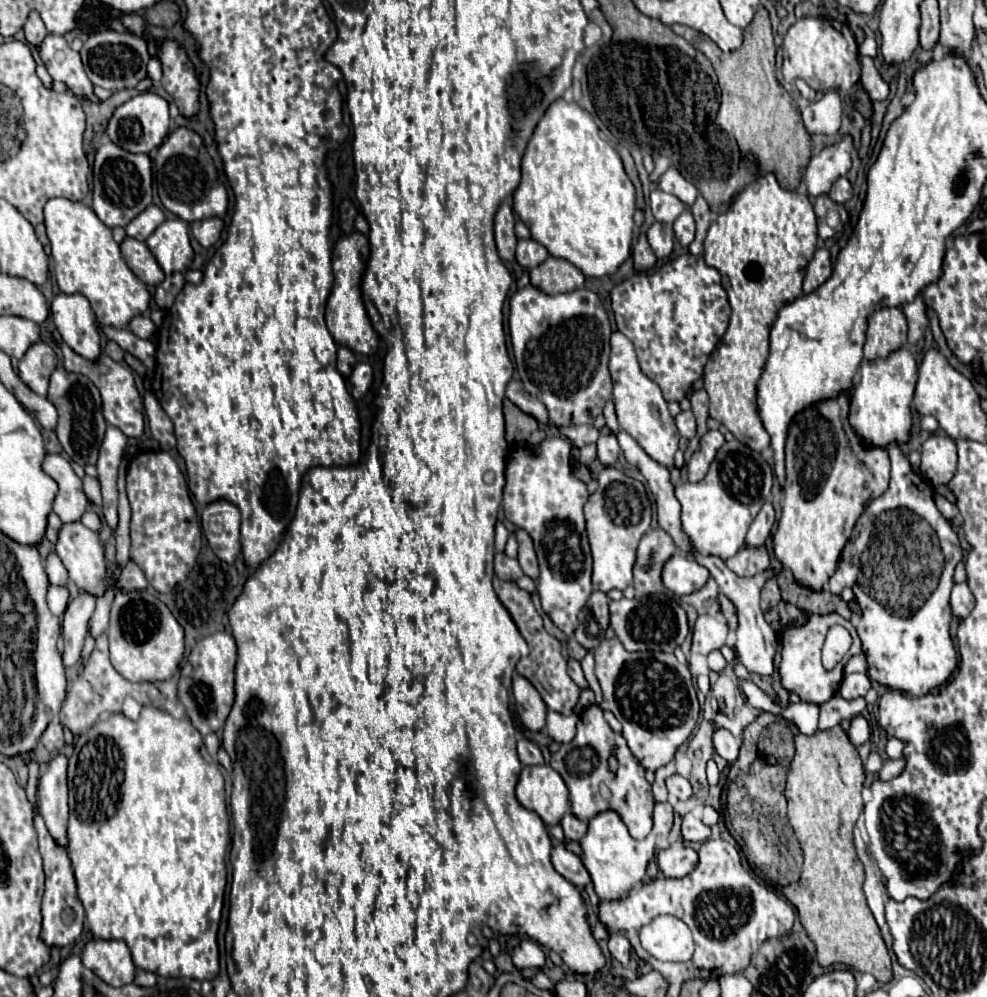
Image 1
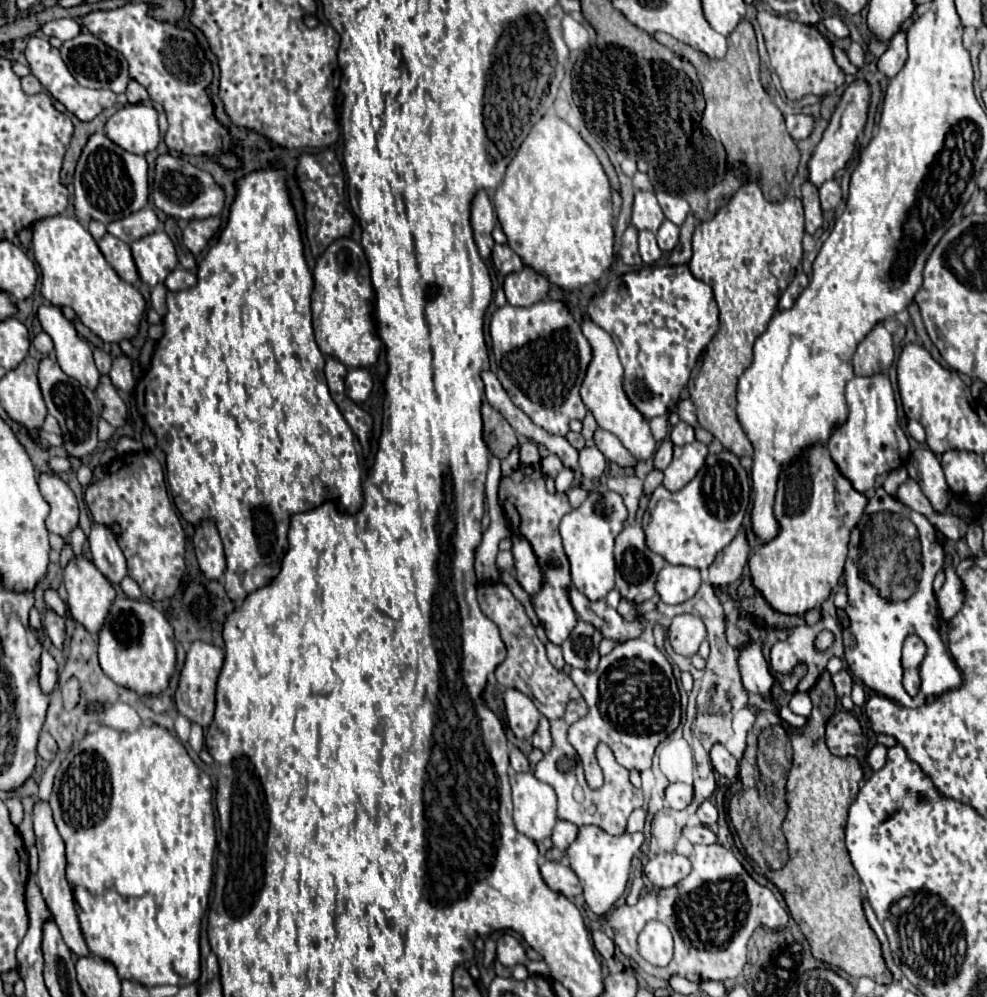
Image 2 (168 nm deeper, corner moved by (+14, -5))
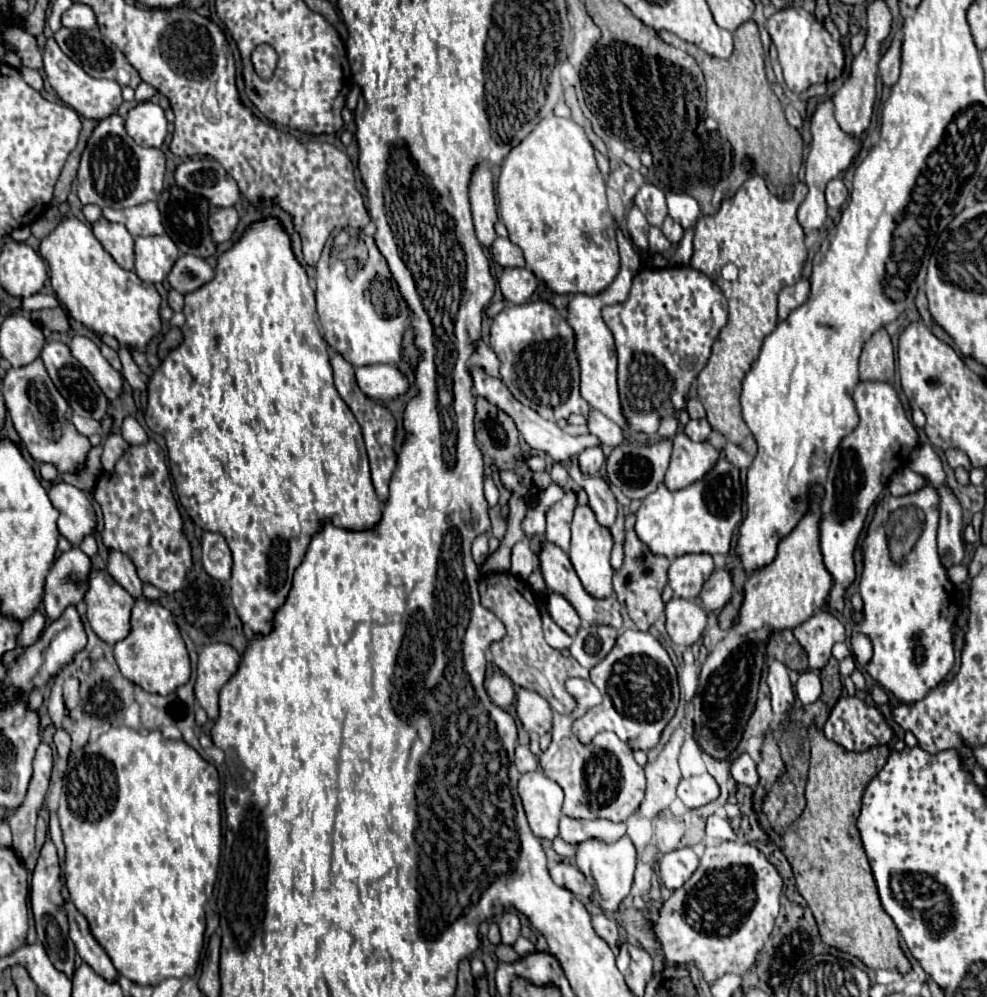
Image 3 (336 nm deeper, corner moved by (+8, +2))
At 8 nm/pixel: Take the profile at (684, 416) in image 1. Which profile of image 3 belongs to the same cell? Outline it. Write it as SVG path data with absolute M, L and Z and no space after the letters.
M690 419L688 425L684 427L684 433L692 439L692 441L706 441L710 435L710 425L706 419Z

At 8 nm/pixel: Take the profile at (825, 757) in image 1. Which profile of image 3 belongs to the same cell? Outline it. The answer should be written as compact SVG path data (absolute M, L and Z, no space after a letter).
M834 657L820 671L820 679L822 679L820 699L804 709L812 749L808 783L804 791L806 809L786 829L786 835L782 837L778 847L794 871L798 891L812 909L812 915L820 929L820 937L826 945L836 947L838 951L844 951L852 957L858 957L868 969L874 971L888 969L908 973L910 963L900 949L898 931L892 919L886 915L886 911L882 911L866 853L862 851L862 843L854 829L862 793L870 783L870 779L884 767L890 755L890 747L882 745L872 747L870 751L856 753L846 751L838 743L826 739L822 733L822 725L828 719L830 709L842 695L838 661Z

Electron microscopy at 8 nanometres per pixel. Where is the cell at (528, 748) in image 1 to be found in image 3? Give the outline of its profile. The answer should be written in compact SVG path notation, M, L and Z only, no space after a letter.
M516 745L516 767L520 773L536 771L538 769L538 757L532 755L532 751L528 747Z

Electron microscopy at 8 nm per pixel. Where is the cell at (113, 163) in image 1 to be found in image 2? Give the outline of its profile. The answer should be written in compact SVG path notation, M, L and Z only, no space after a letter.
M96 132L82 150L72 184L76 218L84 226L88 226L90 220L108 224L112 220L126 218L148 204L148 162L144 156L116 146L104 132Z

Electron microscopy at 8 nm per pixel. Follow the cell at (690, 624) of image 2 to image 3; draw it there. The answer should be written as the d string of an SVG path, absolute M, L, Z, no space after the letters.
M670 599L666 603L666 631L676 645L692 647L706 629L706 611L690 599Z

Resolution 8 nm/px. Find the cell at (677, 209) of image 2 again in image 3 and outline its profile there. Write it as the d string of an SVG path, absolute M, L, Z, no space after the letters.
M668 193L668 215L678 221L684 229L694 227L696 219L700 215L700 207L698 201L686 193Z

